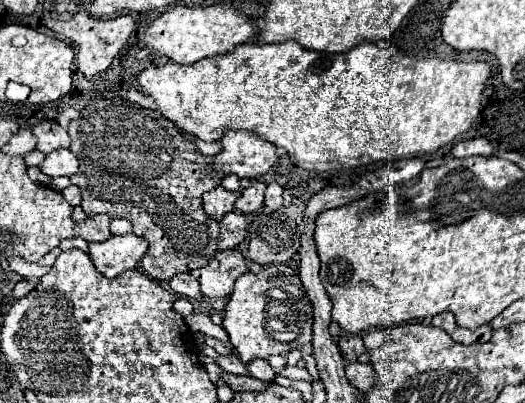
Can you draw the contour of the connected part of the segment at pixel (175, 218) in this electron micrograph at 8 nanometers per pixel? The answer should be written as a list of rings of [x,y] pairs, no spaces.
[[[74,71],[72,83],[72,103],[80,111],[80,117],[68,125],[68,133],[72,137],[70,151],[80,161],[80,171],[70,177],[72,185],[78,185],[82,191],[82,209],[88,217],[96,213],[106,213],[110,217],[122,217],[132,221],[134,235],[148,241],[148,253],[142,257],[140,265],[146,275],[154,281],[168,281],[182,271],[192,271],[210,263],[216,253],[218,243],[218,223],[210,219],[200,203],[204,191],[210,191],[220,185],[220,179],[214,179],[210,171],[206,171],[212,163],[212,157],[204,157],[198,153],[196,145],[186,139],[178,127],[170,123],[162,123],[162,117],[146,117],[146,119],[130,119],[132,109],[140,109],[140,105],[132,101],[106,101],[104,91],[104,77],[86,79],[82,73]]]

